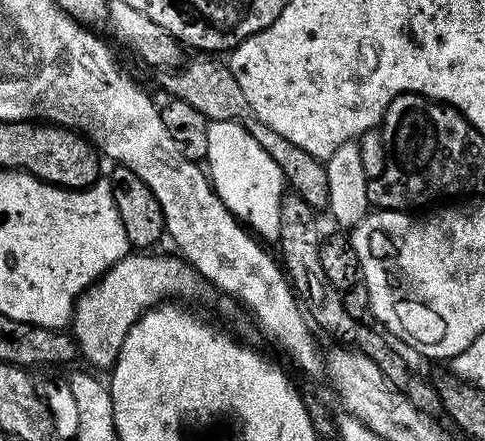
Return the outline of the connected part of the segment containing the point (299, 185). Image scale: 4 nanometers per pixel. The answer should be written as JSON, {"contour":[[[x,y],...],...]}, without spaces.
{"contour":[[[214,56],[194,57],[198,58],[192,59],[191,62],[189,59],[177,68],[159,73],[162,75],[159,76],[158,82],[170,93],[169,97],[184,100],[184,104],[192,104],[192,108],[196,108],[196,112],[200,112],[210,122],[235,122],[243,126],[252,136],[252,140],[256,140],[256,144],[260,144],[260,148],[264,148],[264,152],[268,152],[268,156],[272,156],[272,160],[280,164],[289,189],[299,194],[315,211],[325,211],[328,206],[328,176],[323,159],[313,158],[302,148],[296,148],[296,144],[284,140],[280,132],[272,132],[272,128],[268,128],[268,124],[264,124],[264,120],[260,120],[256,112],[252,112],[252,104],[248,104],[240,84],[236,84],[236,76],[232,76],[225,61],[217,62],[214,59],[217,57]]]}

